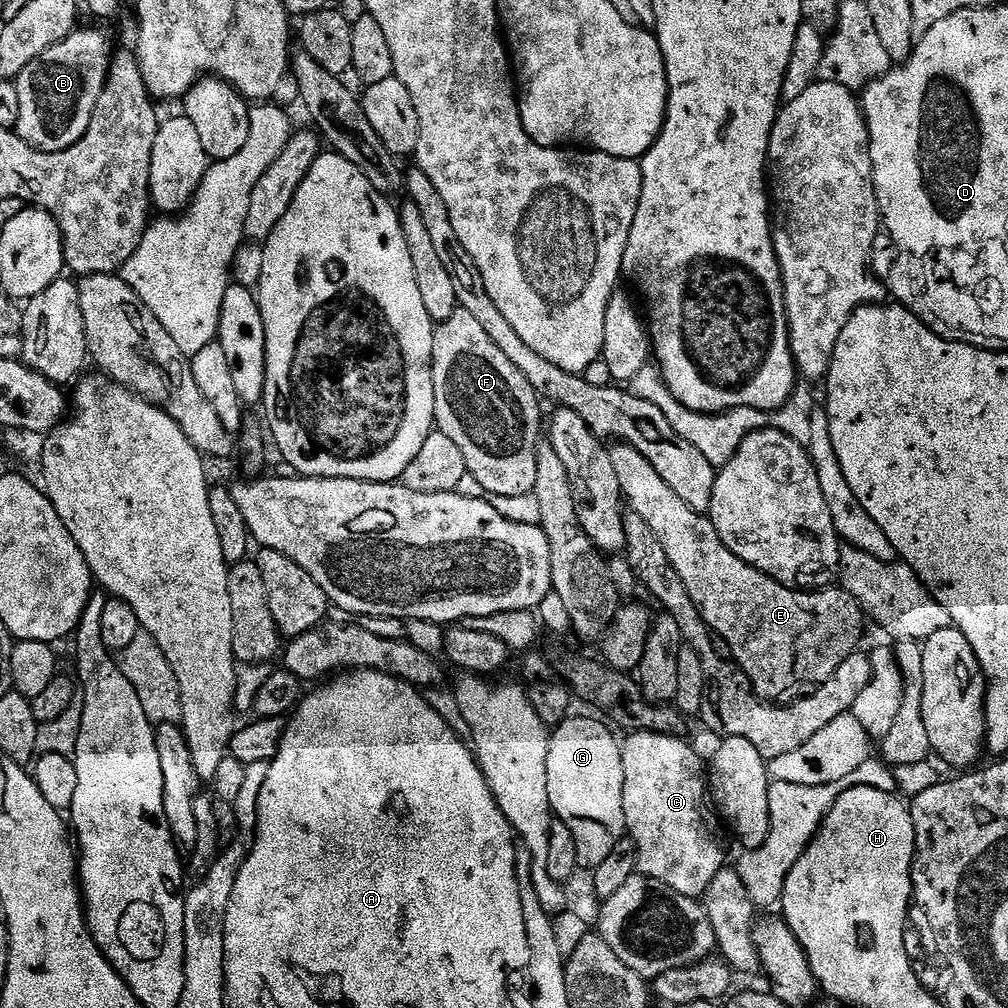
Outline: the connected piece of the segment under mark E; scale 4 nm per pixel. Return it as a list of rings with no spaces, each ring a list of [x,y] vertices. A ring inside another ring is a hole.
[[[619,442],[613,443],[608,448],[610,454],[610,463],[614,466],[614,475],[618,478],[618,486],[620,494],[624,497],[627,507],[634,514],[638,514],[638,518],[642,518],[642,522],[646,522],[646,526],[650,526],[650,530],[654,530],[658,542],[662,542],[662,550],[666,550],[666,558],[670,558],[670,566],[674,566],[674,570],[678,570],[678,578],[682,578],[682,586],[686,586],[690,598],[694,601],[694,606],[698,606],[698,614],[702,614],[702,618],[706,621],[709,628],[717,636],[721,636],[726,642],[726,646],[730,646],[732,651],[732,660],[746,674],[746,678],[750,678],[752,689],[756,695],[765,702],[779,701],[779,696],[783,692],[788,692],[791,688],[796,688],[799,684],[812,684],[808,686],[819,686],[825,680],[829,680],[834,673],[842,666],[842,662],[846,662],[846,658],[850,658],[852,653],[861,647],[860,635],[864,632],[864,624],[866,625],[865,613],[861,612],[860,604],[855,598],[845,592],[839,586],[829,586],[823,590],[813,590],[811,592],[802,592],[794,588],[782,586],[774,578],[770,578],[766,574],[762,574],[756,568],[752,568],[746,562],[742,562],[742,558],[738,558],[721,542],[718,538],[718,530],[714,530],[711,519],[703,512],[695,512],[690,510],[690,506],[686,506],[686,502],[682,502],[682,498],[678,498],[678,494],[674,494],[674,490],[670,490],[670,486],[666,486],[666,481],[660,477],[658,470],[654,470],[654,466],[650,466],[650,462],[646,462],[646,458],[642,458],[642,454],[638,454],[638,450],[634,450],[629,444]]]

